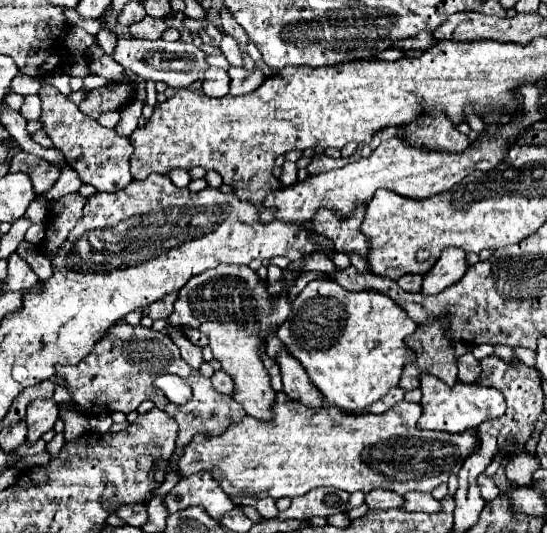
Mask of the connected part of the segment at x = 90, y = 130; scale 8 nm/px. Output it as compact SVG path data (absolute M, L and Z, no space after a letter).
M41 85L37 93L41 97L41 125L47 137L53 141L55 149L59 149L65 161L77 171L83 183L93 185L97 191L117 191L131 183L129 159L133 153L133 145L127 137L117 135L113 129L99 125L95 119L83 115L75 103L71 103L59 89L51 85Z

